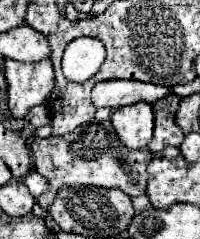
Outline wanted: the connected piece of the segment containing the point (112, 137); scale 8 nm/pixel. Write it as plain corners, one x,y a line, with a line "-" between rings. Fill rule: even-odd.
110,120
104,122
90,122
76,128
76,132
64,136
48,136
48,138
34,138
30,144
34,170
40,172
48,182
50,188
38,198
38,204
48,208
62,186
102,186
102,188
120,188
128,196
140,196
146,190
148,172
146,164
152,158
150,152
142,150
126,150

